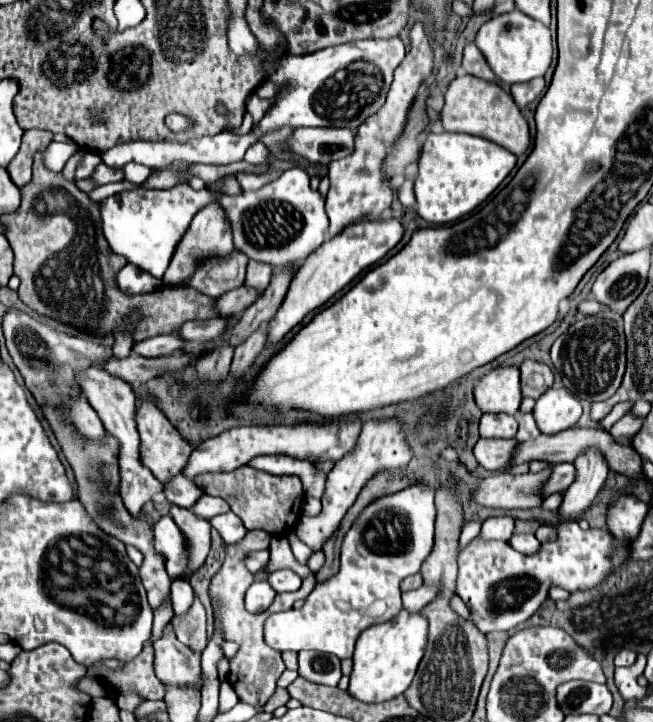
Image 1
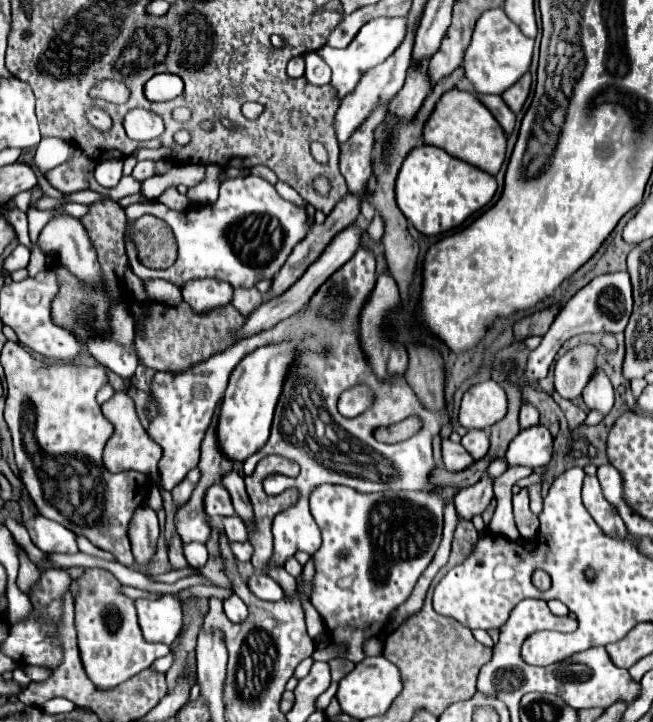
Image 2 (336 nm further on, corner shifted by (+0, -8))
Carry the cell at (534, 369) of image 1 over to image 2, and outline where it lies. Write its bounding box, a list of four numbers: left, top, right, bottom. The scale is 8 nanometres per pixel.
[520,402,538,428]

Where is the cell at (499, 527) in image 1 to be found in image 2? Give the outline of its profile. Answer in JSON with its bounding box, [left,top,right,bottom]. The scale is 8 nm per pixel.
[514,488,538,538]

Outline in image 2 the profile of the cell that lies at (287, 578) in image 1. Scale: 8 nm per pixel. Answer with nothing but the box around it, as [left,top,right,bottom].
[248,574,284,602]

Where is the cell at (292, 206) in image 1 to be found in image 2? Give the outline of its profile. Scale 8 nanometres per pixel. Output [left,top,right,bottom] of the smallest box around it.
[126,174,312,288]

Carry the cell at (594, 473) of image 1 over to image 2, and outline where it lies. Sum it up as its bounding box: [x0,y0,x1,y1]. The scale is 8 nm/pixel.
[582,370,614,416]

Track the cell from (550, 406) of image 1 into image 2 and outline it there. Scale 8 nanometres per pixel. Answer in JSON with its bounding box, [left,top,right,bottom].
[506,424,554,468]

